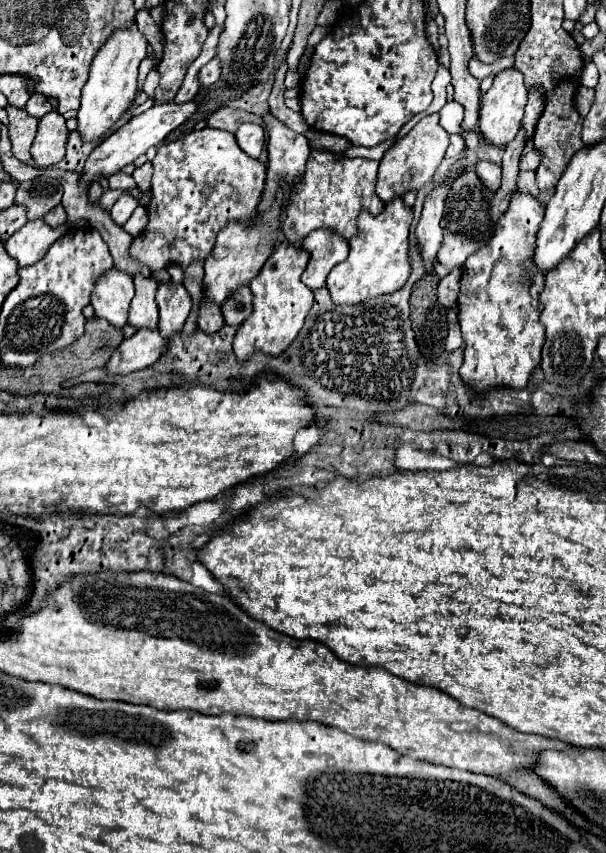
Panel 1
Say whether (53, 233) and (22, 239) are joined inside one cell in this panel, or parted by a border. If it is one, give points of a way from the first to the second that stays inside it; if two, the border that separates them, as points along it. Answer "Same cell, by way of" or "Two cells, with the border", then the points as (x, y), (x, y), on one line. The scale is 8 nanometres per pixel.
Same cell, by way of (23, 235)

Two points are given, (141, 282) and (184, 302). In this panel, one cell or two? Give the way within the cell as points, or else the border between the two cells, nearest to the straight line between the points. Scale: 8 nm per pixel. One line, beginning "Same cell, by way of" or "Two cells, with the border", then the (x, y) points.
Two cells, with the border (157, 330), (159, 309), (155, 300), (155, 296), (159, 284)

